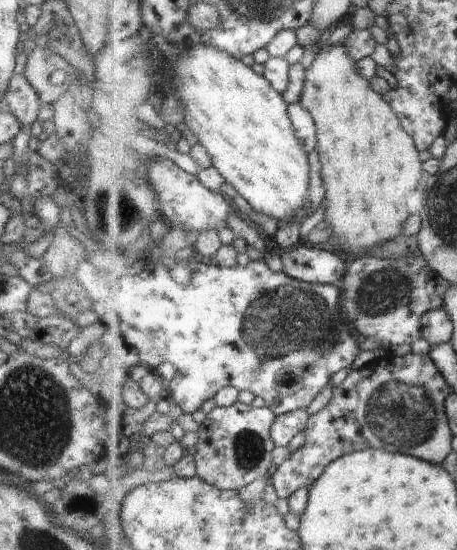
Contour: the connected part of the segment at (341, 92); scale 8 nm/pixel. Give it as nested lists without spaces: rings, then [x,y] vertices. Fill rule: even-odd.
[[[344,44],[325,51],[320,47],[317,46],[319,52],[306,71],[306,87],[301,103],[316,118],[319,138],[316,150],[321,154],[322,177],[327,188],[326,200],[329,200],[326,202],[325,221],[333,224],[341,248],[355,254],[355,260],[361,252],[365,256],[369,248],[383,246],[403,235],[407,222],[411,222],[411,214],[419,211],[429,175],[423,168],[423,154],[419,154],[414,136],[402,125],[389,100],[374,89],[372,79],[358,70],[359,60],[349,54]]]

